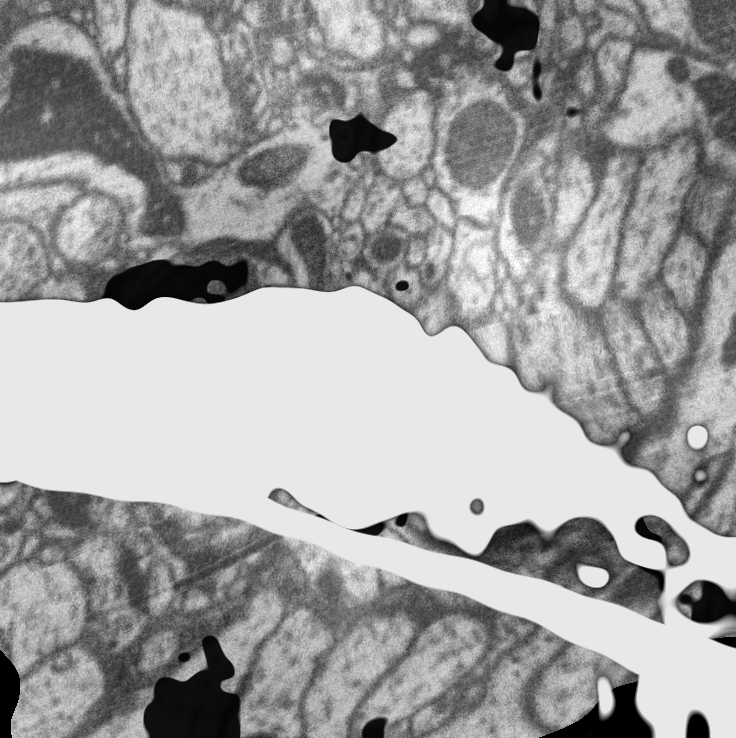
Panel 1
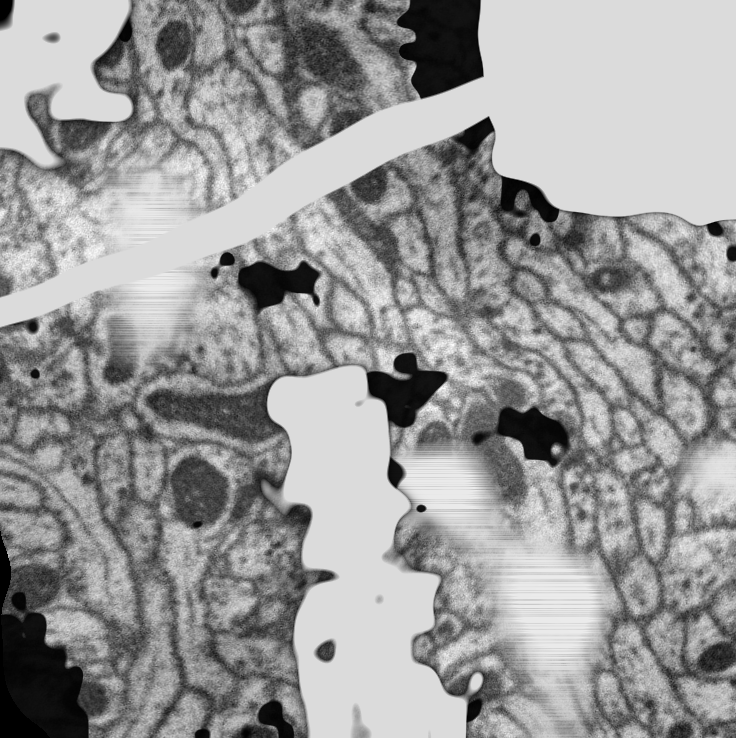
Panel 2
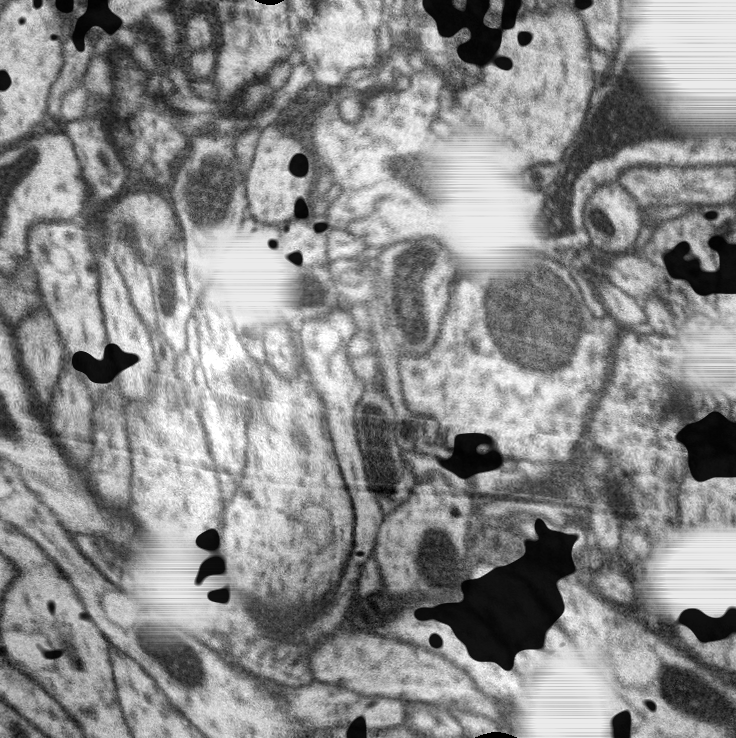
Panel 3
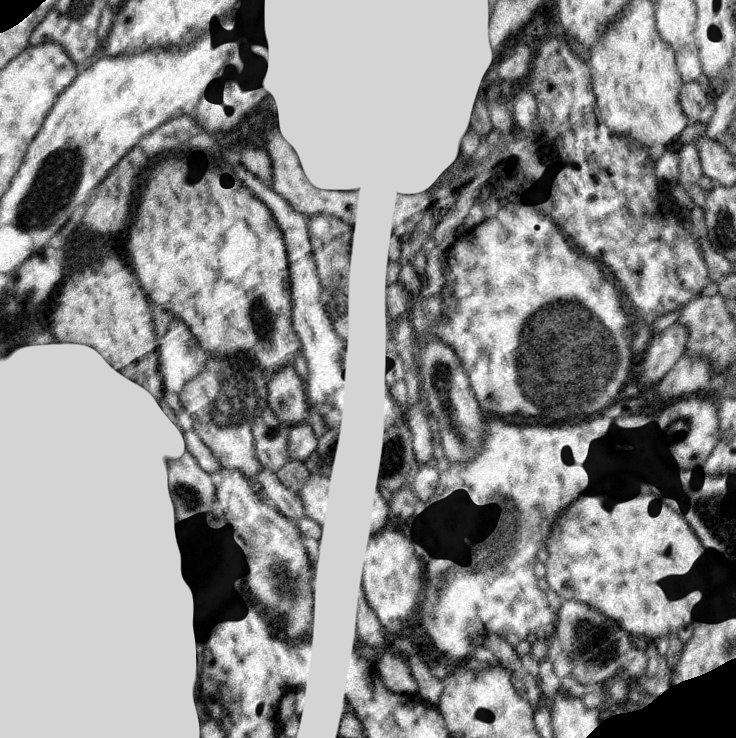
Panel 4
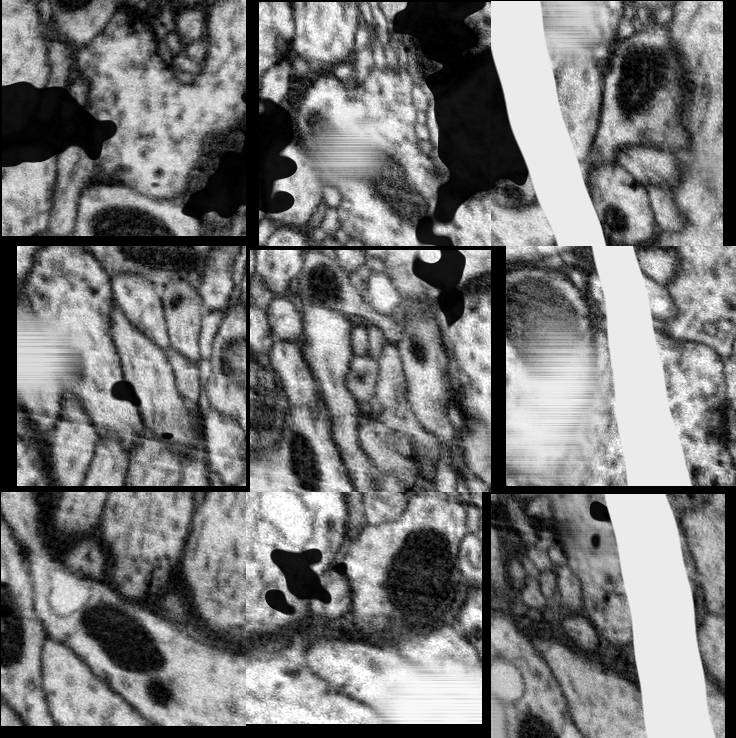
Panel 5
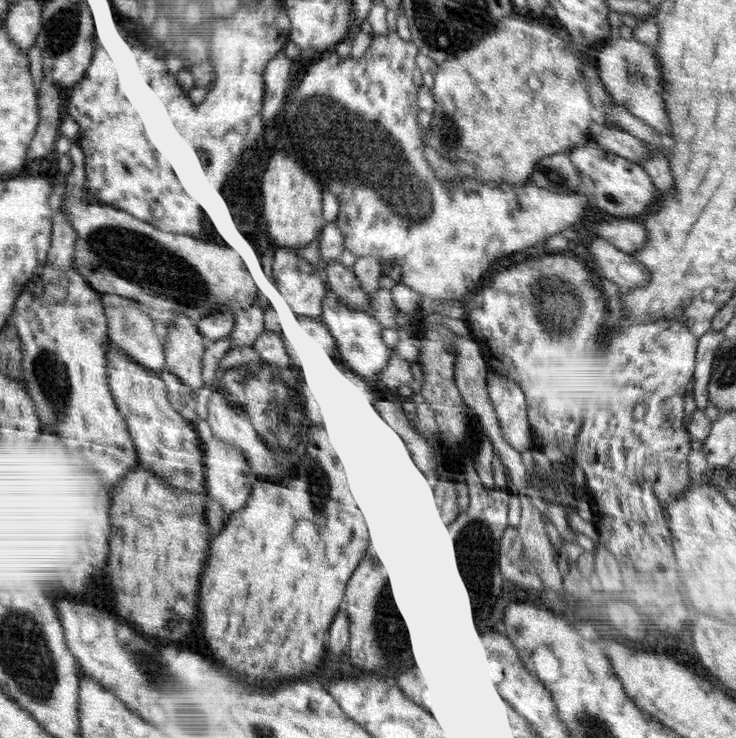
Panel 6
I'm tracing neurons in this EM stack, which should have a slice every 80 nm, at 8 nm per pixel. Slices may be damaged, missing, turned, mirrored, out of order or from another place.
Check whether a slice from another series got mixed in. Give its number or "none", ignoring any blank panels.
2

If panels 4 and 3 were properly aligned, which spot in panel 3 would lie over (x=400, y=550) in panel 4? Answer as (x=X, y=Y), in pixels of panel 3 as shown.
(x=287, y=206)

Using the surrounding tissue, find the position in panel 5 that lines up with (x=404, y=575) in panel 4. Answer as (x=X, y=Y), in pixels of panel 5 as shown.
(x=306, y=171)

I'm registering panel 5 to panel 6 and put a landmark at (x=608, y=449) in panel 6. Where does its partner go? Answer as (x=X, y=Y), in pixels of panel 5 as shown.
(x=596, y=474)

